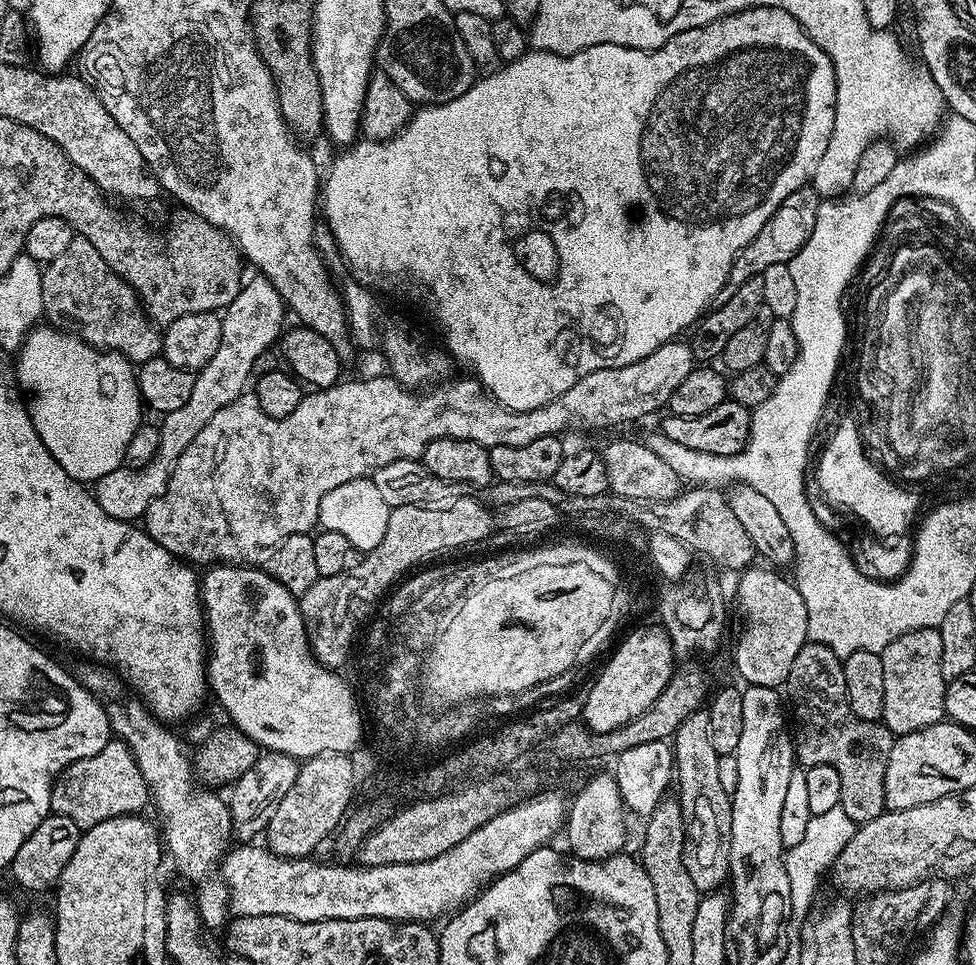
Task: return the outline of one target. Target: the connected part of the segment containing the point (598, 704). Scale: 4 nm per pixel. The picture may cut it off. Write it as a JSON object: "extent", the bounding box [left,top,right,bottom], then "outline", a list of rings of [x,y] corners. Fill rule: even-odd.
{"extent":[582,627,674,732],"outline":[[[663,627],[636,628],[616,648],[616,653],[608,660],[608,665],[596,676],[596,681],[588,688],[589,700],[582,715],[583,723],[592,732],[609,732],[618,726],[626,726],[630,718],[638,718],[642,710],[666,690],[674,671],[672,643]]]}

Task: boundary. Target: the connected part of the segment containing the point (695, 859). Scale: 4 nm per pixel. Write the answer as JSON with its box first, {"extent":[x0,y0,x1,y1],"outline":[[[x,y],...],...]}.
{"extent":[674,710,732,894],"outline":[[[707,710],[690,714],[682,726],[678,726],[674,737],[674,780],[677,785],[680,783],[678,799],[686,826],[686,870],[702,894],[723,889],[730,880],[728,867],[732,798],[721,785],[718,775],[719,758],[720,755],[710,743],[710,714]]]}

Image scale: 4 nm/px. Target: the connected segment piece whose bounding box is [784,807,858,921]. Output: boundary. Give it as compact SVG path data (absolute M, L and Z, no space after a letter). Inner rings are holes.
M841 807L826 810L826 814L809 815L806 835L802 837L802 842L798 842L798 846L787 849L784 854L786 874L790 878L791 919L793 921L800 919L803 921L813 911L812 899L820 888L820 874L827 873L831 869L832 863L838 858L846 842L854 838L857 827L858 825L850 818L850 814L846 814L846 810Z

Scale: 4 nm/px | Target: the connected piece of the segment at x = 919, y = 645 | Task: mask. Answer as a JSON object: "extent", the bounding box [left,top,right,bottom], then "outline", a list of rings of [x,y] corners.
{"extent":[880,628,948,737],"outline":[[[923,628],[922,630],[904,632],[898,638],[894,638],[894,642],[890,642],[884,647],[884,651],[880,653],[880,657],[882,658],[882,675],[884,685],[886,686],[886,698],[882,706],[882,722],[891,730],[893,737],[914,734],[914,730],[926,730],[926,726],[934,726],[935,724],[941,723],[945,719],[944,707],[946,706],[948,681],[944,679],[944,675],[942,674],[942,634],[939,628]]]}

